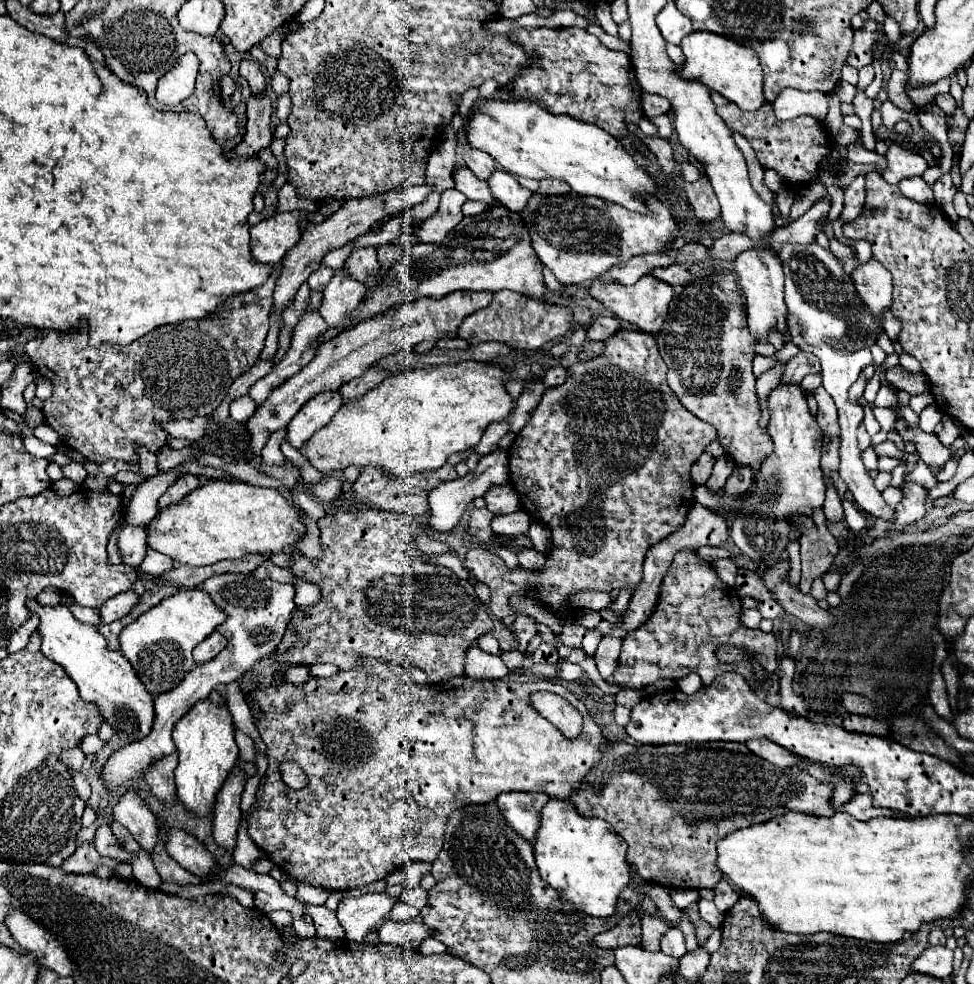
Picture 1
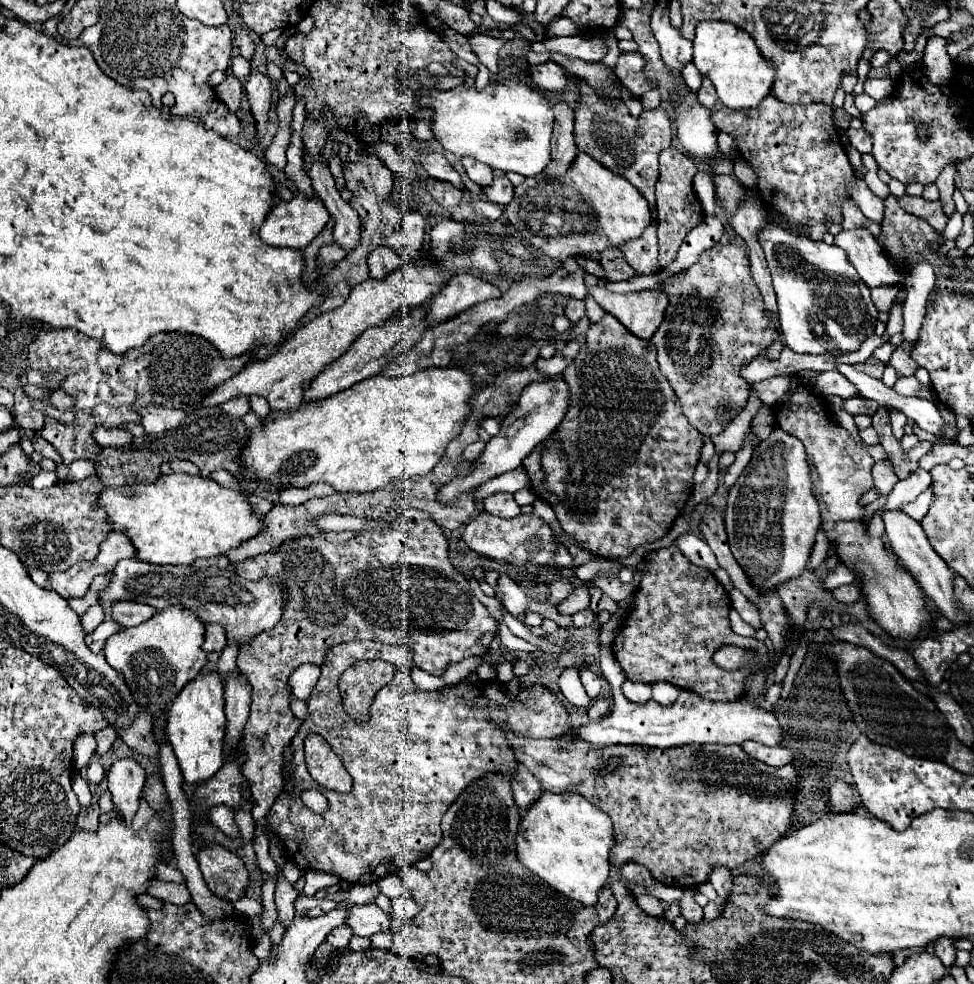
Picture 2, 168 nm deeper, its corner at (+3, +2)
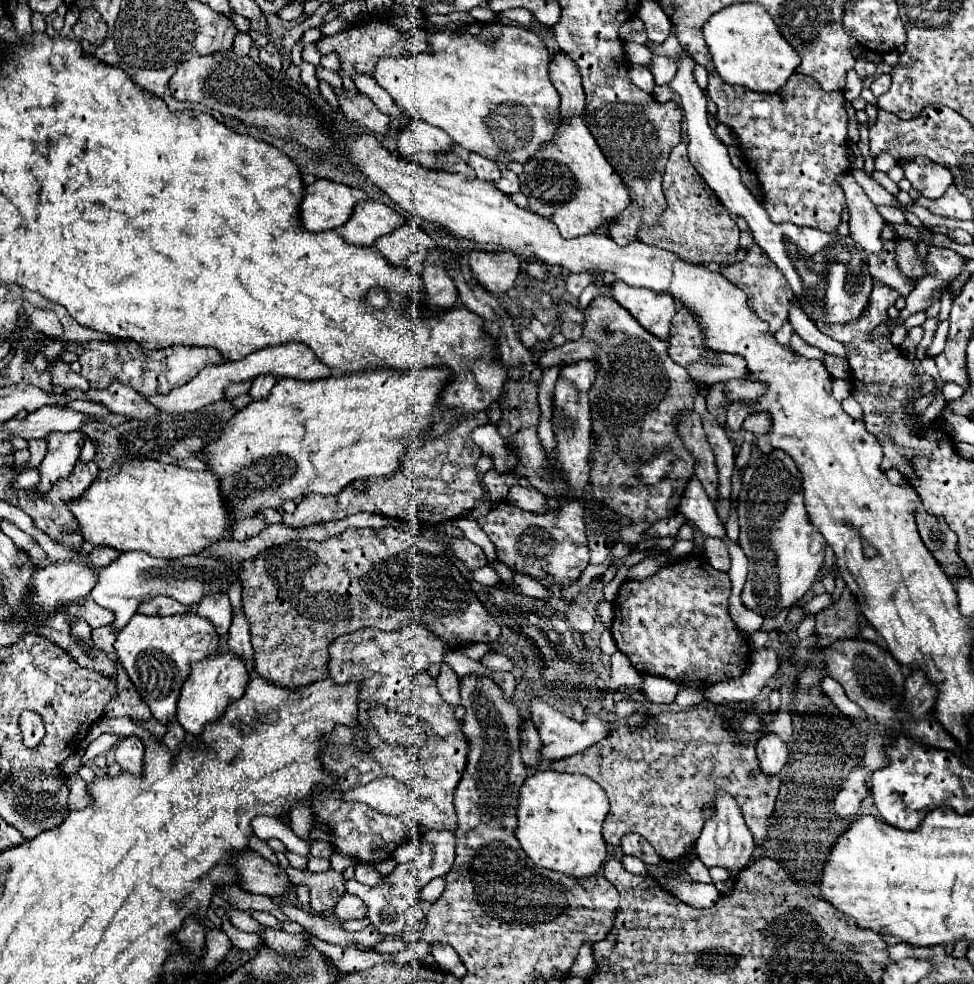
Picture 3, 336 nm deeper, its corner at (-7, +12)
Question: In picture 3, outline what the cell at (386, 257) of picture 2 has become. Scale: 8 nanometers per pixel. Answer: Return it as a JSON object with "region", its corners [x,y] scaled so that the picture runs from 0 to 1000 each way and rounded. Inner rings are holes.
{"region":[[[415,227],[400,239],[390,241],[386,245],[386,251],[402,269],[421,271],[431,279],[435,273],[439,255],[444,255],[448,247],[429,229]]]}

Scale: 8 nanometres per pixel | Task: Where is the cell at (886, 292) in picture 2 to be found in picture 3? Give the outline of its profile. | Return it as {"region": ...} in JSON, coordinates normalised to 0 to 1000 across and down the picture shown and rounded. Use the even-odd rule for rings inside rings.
{"region":[[[910,243],[908,255],[905,258],[891,258],[892,276],[897,284],[906,286],[912,292],[918,292],[926,302],[930,302],[938,294],[938,286],[932,284],[920,269],[920,255],[918,255],[918,245]]]}

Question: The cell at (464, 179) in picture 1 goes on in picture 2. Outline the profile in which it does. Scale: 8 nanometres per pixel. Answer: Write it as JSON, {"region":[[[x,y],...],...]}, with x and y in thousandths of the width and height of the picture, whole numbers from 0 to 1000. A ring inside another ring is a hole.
{"region":[[[433,153],[429,158],[429,164],[435,168],[435,172],[439,174],[441,180],[446,180],[450,184],[460,184],[460,186],[472,190],[472,194],[478,194],[478,188],[474,186],[474,178],[458,164],[456,158],[446,155],[446,153]]]}

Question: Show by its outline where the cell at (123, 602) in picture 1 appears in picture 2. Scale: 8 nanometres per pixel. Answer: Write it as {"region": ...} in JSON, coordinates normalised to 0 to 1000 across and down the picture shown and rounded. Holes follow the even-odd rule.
{"region":[[[119,611],[119,615],[113,617],[113,625],[117,631],[121,631],[125,637],[138,637],[148,633],[160,623],[160,619],[152,615],[144,615],[138,611]]]}

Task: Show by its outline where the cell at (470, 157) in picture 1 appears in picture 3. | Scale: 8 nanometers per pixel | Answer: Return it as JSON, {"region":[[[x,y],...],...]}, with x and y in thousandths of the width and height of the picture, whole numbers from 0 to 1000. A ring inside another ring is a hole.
{"region":[[[483,155],[480,168],[489,174],[489,180],[491,180],[491,182],[497,182],[497,184],[509,184],[509,182],[513,180],[511,166],[505,166],[503,162],[495,162],[493,158]]]}

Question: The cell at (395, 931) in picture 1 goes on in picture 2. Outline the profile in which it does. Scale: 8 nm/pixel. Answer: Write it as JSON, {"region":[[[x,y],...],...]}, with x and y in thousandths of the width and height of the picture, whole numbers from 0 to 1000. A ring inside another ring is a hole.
{"region":[[[363,920],[357,928],[357,942],[363,944],[370,952],[382,952],[386,948],[400,946],[402,932],[394,928],[388,920]]]}

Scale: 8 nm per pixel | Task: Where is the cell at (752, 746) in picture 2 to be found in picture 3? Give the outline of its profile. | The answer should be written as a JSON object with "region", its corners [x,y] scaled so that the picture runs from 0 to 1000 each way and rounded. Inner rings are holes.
{"region":[[[784,745],[784,749],[778,751],[776,763],[778,763],[782,788],[799,788],[801,782],[809,773],[807,755],[799,747],[793,747],[793,745]]]}

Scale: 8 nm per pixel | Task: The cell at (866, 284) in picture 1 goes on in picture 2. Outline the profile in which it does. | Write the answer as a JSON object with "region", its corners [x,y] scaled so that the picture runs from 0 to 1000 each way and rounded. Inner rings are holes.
{"region":[[[889,233],[862,235],[856,241],[856,247],[869,255],[883,284],[893,294],[926,288],[928,279],[922,273],[918,273],[918,269],[914,269],[914,265],[908,261],[908,255],[899,247],[899,243],[893,239],[893,235]]]}

